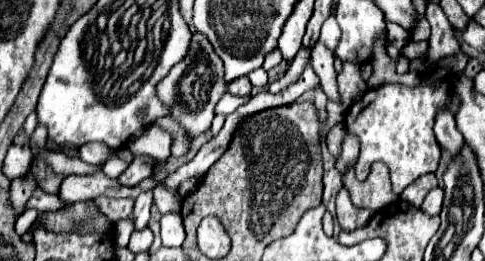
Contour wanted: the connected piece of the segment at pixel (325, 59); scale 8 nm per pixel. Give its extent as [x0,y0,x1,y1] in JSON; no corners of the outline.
[312,42,338,102]

